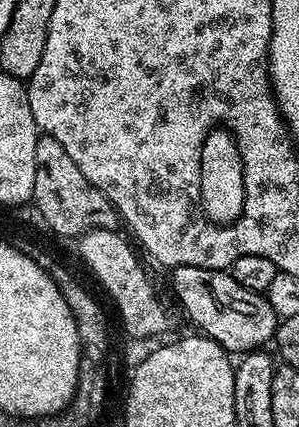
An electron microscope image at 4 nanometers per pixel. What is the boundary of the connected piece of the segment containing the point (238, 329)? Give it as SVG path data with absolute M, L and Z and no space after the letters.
M185 265L170 272L171 287L183 306L183 311L196 323L198 330L207 338L221 345L228 353L246 353L272 342L275 329L281 319L276 315L266 294L237 285L226 270L214 271L208 267Z

